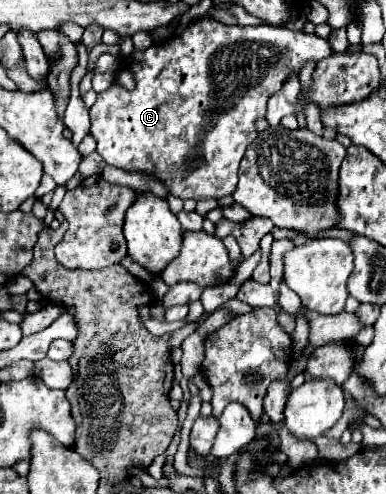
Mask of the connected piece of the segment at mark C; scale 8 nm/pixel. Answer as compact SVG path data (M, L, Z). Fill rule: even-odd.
M200 19L196 23L190 23L178 37L170 37L166 41L160 41L160 43L154 43L152 47L148 49L134 49L130 53L130 57L126 57L122 61L122 65L126 69L130 69L130 73L134 75L134 83L136 87L132 91L126 91L118 81L98 93L98 99L96 103L90 107L90 121L92 121L92 127L90 127L90 135L96 139L98 147L96 151L100 153L100 157L112 165L112 167L118 167L118 169L124 169L128 173L148 173L156 179L160 179L168 193L174 195L174 197L180 197L182 201L186 199L194 199L194 201L204 201L204 199L220 199L224 195L232 195L234 189L236 189L236 183L238 183L238 165L244 157L244 151L246 147L258 137L258 129L256 129L256 121L260 117L266 117L266 101L268 97L278 91L278 87L282 87L282 83L288 79L290 73L298 73L302 69L302 65L306 61L320 61L324 57L330 57L334 51L330 49L328 41L326 39L320 39L316 37L314 33L306 33L306 31L292 31L288 27L274 27L274 25L258 25L258 27L242 27L242 25L224 25L216 19Z

